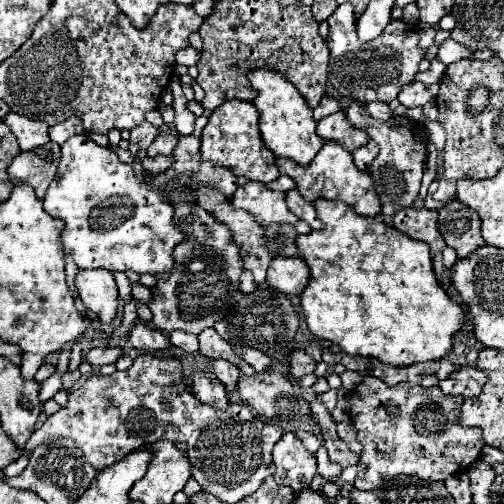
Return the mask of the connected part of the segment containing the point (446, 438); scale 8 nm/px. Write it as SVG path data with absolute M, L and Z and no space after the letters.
M364 376L364 380L350 392L350 418L358 430L358 442L362 444L354 486L358 490L376 490L398 474L416 476L422 480L446 480L450 474L470 468L470 464L480 458L480 452L486 446L486 442L482 438L480 428L466 428L460 424L462 402L464 398L448 396L438 386L424 388L402 382L390 388L374 376Z

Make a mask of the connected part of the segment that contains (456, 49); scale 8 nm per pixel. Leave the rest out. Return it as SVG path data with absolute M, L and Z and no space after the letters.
M448 38L448 40L444 40L444 42L440 44L438 60L448 66L448 64L452 64L452 62L456 62L456 60L462 60L462 58L468 58L468 56L472 56L472 54L474 54L474 52L472 52L470 48L466 48L466 46L458 44L456 40Z

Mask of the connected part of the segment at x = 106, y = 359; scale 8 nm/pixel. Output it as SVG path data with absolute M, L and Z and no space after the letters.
M98 346L94 350L88 352L86 356L86 362L90 362L92 366L102 366L102 364L114 364L120 356L124 354L124 350L120 346Z

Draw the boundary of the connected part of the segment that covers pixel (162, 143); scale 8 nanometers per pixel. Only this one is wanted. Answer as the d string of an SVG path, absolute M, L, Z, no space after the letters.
M164 132L164 134L158 134L156 140L148 146L148 156L156 156L156 154L166 154L170 156L174 152L178 144L178 134L174 132Z

